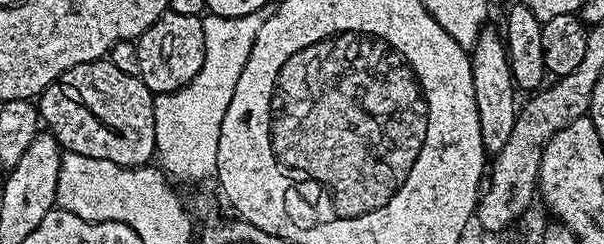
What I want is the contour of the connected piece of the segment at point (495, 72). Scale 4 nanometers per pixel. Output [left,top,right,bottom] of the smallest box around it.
[471,28,519,152]

